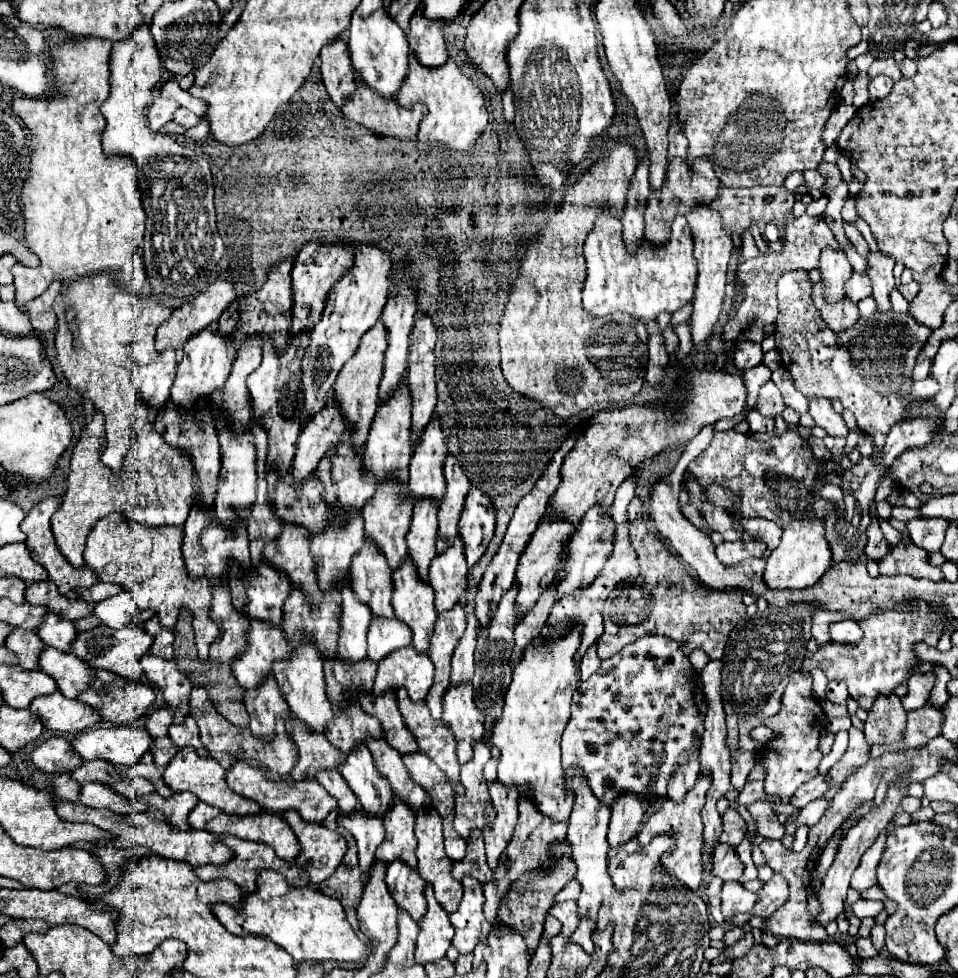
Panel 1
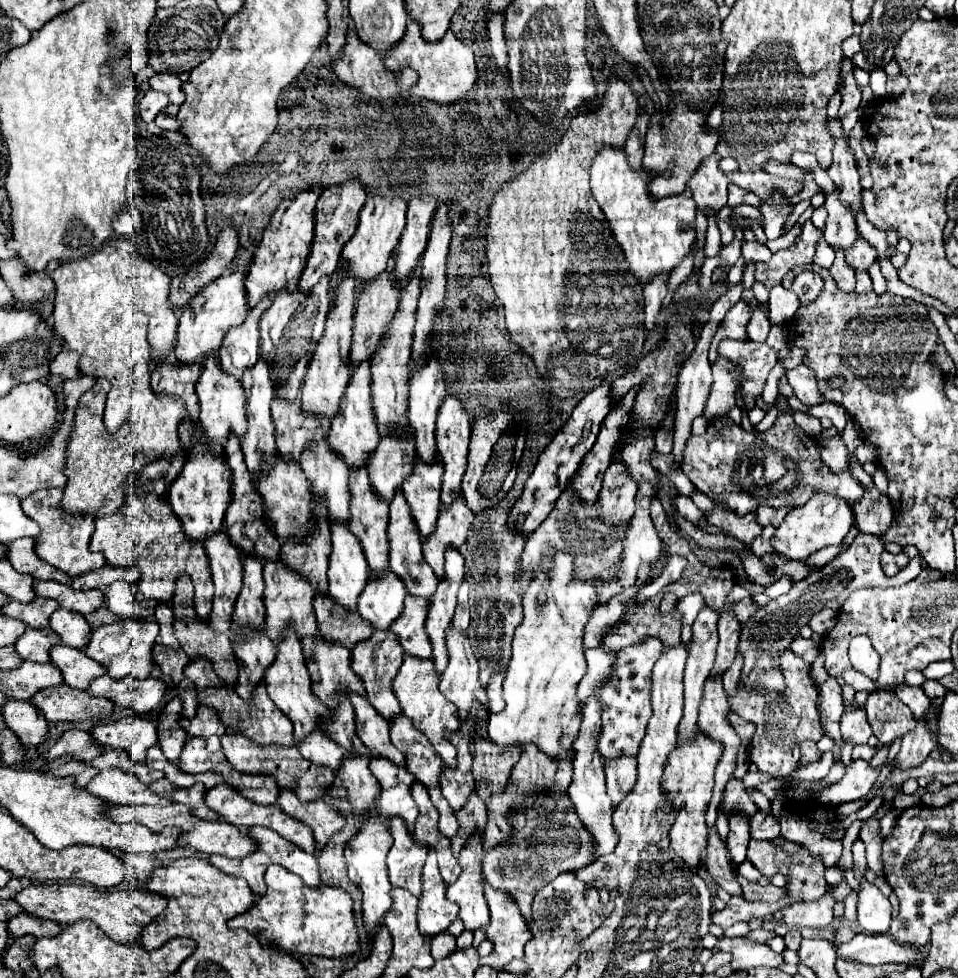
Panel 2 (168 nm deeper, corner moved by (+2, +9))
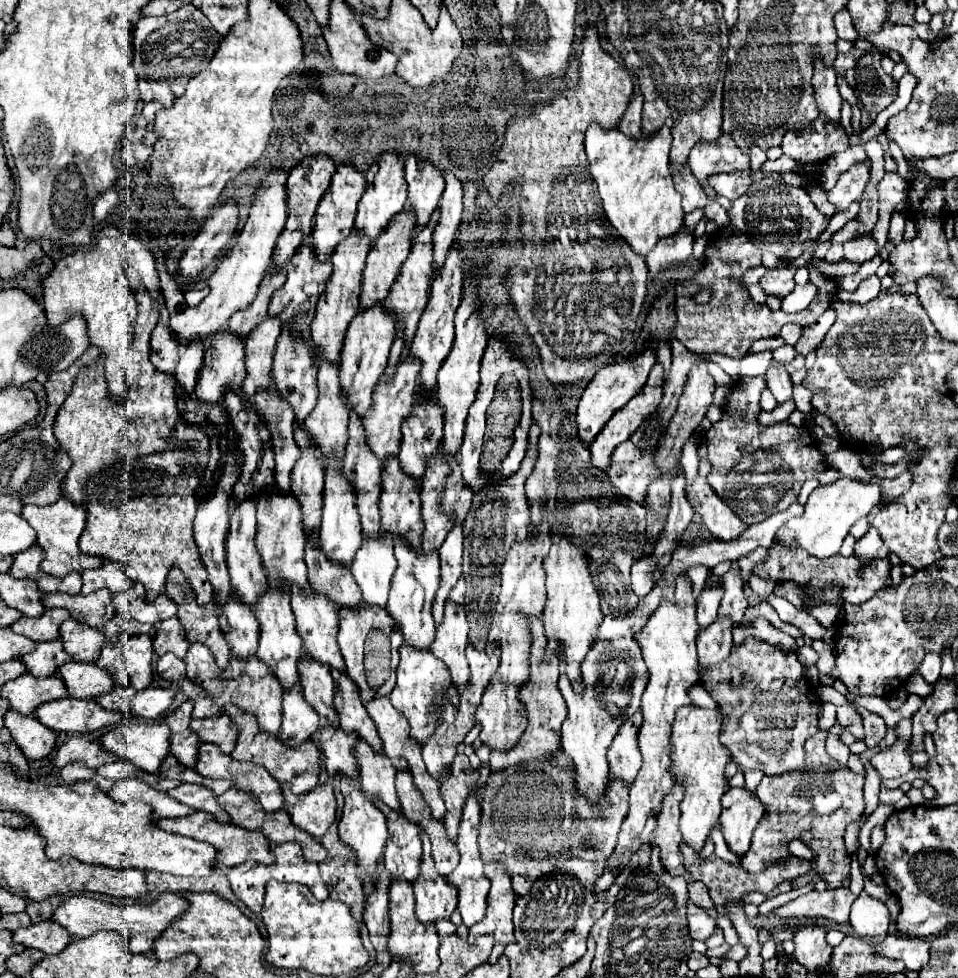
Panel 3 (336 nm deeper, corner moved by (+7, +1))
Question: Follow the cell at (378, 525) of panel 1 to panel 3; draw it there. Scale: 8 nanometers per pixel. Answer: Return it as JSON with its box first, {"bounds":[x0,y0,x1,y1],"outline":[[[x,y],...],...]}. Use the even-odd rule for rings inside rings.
{"bounds":[364,332,420,470],"outline":[[[398,332],[390,350],[390,358],[388,358],[388,370],[386,376],[382,376],[382,382],[376,386],[374,390],[374,406],[368,412],[368,416],[364,418],[364,430],[366,430],[366,440],[370,450],[376,454],[376,458],[380,458],[382,462],[382,470],[384,470],[384,462],[388,458],[398,456],[400,452],[400,442],[402,442],[402,422],[404,418],[408,418],[408,414],[412,414],[414,410],[414,392],[416,392],[416,374],[420,370],[420,362],[414,358],[400,358],[400,350],[402,350],[404,338]]]}

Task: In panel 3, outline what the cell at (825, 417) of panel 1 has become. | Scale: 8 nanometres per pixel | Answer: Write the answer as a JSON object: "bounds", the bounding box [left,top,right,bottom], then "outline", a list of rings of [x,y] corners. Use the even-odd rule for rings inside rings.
{"bounds":[766,362,792,402],"outline":[[[778,362],[770,364],[770,368],[766,372],[766,382],[768,382],[768,390],[774,394],[774,398],[778,402],[786,402],[788,398],[792,398],[790,376]]]}

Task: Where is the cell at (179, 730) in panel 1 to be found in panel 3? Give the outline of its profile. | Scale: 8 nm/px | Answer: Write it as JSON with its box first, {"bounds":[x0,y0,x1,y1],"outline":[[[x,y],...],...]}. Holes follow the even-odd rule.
{"bounds":[192,713,238,754],"outline":[[[226,713],[218,718],[196,720],[196,722],[192,722],[192,730],[198,734],[202,742],[218,744],[220,752],[224,752],[224,754],[230,754],[236,746],[238,730],[230,724],[230,716]]]}

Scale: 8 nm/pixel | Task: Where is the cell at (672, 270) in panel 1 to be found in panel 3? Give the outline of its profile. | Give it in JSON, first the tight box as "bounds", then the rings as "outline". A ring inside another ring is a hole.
{"bounds":[584,120,684,256],"outline":[[[666,120],[666,124],[656,134],[642,138],[642,140],[632,140],[632,138],[624,136],[620,130],[602,130],[598,124],[592,124],[586,130],[586,140],[584,140],[586,156],[590,162],[590,174],[596,182],[598,194],[602,198],[604,214],[606,214],[608,222],[618,230],[618,234],[628,242],[628,246],[638,256],[646,256],[656,246],[658,240],[678,234],[680,228],[684,226],[684,210],[680,206],[682,196],[674,190],[670,158],[668,158],[670,144],[672,144],[670,126],[672,126],[672,120]]]}

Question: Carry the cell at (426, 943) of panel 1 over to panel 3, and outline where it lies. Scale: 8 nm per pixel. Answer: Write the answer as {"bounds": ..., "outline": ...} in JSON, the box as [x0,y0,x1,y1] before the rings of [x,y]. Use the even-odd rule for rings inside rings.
{"bounds":[414,832,456,922],"outline":[[[422,832],[424,854],[422,854],[422,868],[414,882],[414,896],[416,896],[416,916],[420,922],[438,922],[450,920],[456,908],[456,888],[452,888],[444,876],[440,876],[434,868],[432,854],[430,854],[430,840],[428,834]]]}

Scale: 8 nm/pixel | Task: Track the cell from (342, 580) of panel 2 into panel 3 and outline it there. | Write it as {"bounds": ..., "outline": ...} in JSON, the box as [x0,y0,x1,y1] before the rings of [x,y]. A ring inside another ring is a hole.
{"bounds":[320,468,362,566],"outline":[[[330,468],[326,472],[326,484],[324,484],[324,506],[322,506],[322,526],[320,526],[320,546],[330,562],[336,562],[340,566],[350,566],[352,558],[356,556],[356,550],[362,544],[362,530],[360,530],[360,518],[356,512],[356,500],[352,486],[340,472],[334,472]]]}

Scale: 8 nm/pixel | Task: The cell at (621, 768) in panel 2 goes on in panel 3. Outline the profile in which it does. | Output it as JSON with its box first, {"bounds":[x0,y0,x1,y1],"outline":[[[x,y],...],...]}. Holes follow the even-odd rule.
{"bounds":[606,710,642,788],"outline":[[[638,710],[630,720],[626,720],[620,726],[620,730],[614,736],[612,746],[608,748],[608,754],[606,754],[610,774],[614,774],[628,788],[634,784],[640,764],[642,764],[642,756],[640,756],[638,742],[636,742],[640,724],[642,724],[642,712]]]}

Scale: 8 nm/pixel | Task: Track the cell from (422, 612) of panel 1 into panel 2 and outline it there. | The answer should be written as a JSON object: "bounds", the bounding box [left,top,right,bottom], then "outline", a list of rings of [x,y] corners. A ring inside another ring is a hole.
{"bounds":[387,490,437,598],"outline":[[[401,490],[395,492],[391,504],[389,504],[389,528],[387,528],[387,536],[389,536],[389,564],[391,564],[391,570],[405,582],[405,588],[407,588],[407,594],[413,594],[413,596],[421,596],[421,598],[431,598],[433,596],[433,590],[437,588],[437,576],[433,574],[433,570],[429,568],[429,564],[425,562],[423,558],[423,552],[421,552],[421,536],[419,536],[419,530],[413,522],[413,516],[411,516],[411,510],[405,502],[405,496]]]}

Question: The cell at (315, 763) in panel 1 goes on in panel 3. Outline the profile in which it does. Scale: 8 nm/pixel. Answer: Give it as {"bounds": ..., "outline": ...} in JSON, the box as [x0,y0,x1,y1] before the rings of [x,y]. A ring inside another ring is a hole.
{"bounds":[254,590,304,690],"outline":[[[268,590],[266,596],[254,606],[254,614],[260,622],[260,646],[258,646],[256,656],[260,658],[260,662],[264,662],[270,668],[270,672],[274,672],[274,676],[278,678],[282,688],[290,690],[292,686],[296,686],[300,682],[298,664],[304,658],[302,640],[294,630],[296,622],[294,622],[294,614],[290,608],[290,596],[284,592]]]}

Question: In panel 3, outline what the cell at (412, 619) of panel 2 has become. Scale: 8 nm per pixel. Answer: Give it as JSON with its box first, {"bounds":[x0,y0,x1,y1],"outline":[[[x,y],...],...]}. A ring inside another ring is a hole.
{"bounds":[388,540,440,648],"outline":[[[402,540],[394,542],[394,554],[398,560],[396,574],[392,578],[392,592],[388,598],[388,614],[394,618],[396,628],[402,632],[404,642],[408,642],[414,648],[430,648],[432,638],[436,634],[434,620],[432,620],[432,600],[438,590],[438,580],[440,580],[440,562],[438,554],[418,554],[410,550]]]}

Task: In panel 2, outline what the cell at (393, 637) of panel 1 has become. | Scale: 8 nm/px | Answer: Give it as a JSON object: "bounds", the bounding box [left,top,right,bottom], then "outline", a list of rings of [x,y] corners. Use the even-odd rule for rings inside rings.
{"bounds":[357,570,407,630],"outline":[[[391,570],[381,574],[369,574],[369,582],[357,602],[357,612],[371,622],[375,630],[387,630],[391,622],[401,616],[403,600],[407,596],[405,582]]]}

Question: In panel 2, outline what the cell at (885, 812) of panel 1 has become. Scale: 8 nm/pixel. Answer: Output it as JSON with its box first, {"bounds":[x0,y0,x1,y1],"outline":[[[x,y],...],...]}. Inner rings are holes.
{"bounds":[895,718,937,768],"outline":[[[925,718],[917,720],[915,730],[903,736],[901,750],[895,758],[895,768],[913,768],[919,766],[931,750],[937,748],[937,736],[935,732],[927,726]]]}

